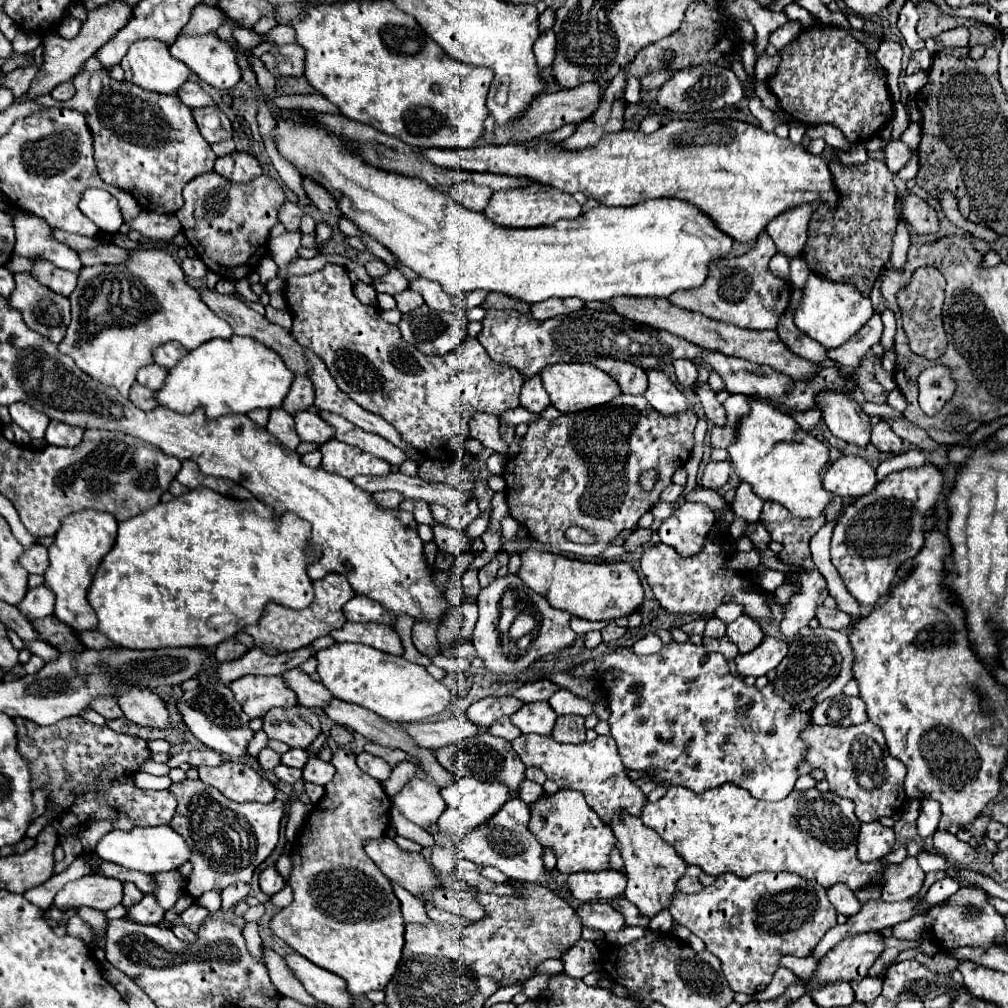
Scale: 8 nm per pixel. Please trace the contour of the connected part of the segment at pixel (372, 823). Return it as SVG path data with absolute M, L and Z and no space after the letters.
M340 747L332 755L330 763L336 767L336 775L332 783L328 783L324 797L314 805L308 821L304 823L306 827L302 827L294 841L294 869L290 873L294 901L270 919L270 929L314 965L346 979L350 995L368 995L370 991L382 991L390 983L404 947L400 901L396 899L386 875L364 853L366 839L376 839L386 833L390 823L388 809L392 803L380 781L360 771L352 749Z

